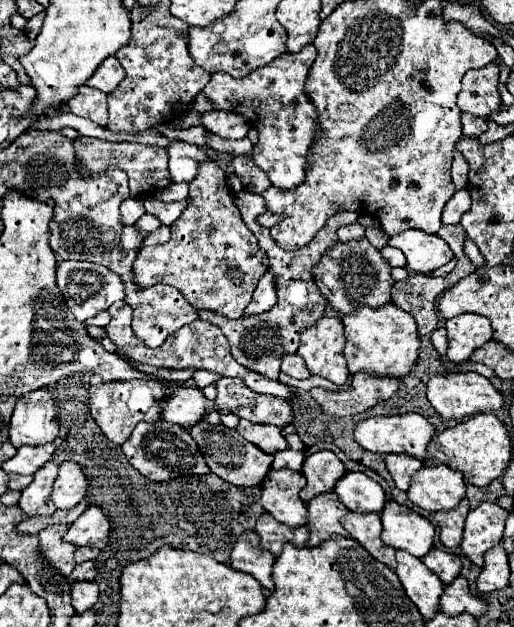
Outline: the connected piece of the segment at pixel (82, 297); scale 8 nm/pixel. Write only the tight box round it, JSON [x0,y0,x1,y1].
[57,261,125,321]

